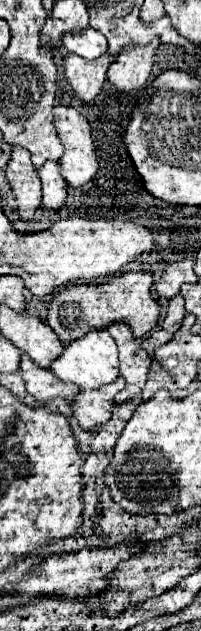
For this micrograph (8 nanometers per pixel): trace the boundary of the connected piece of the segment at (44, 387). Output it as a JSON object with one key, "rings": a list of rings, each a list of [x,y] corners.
{"rings":[[[27,356],[21,358],[21,372],[23,372],[27,392],[37,400],[47,400],[51,396],[63,396],[71,400],[73,396],[79,394],[79,388],[75,384],[63,384],[53,372],[39,368]]]}

